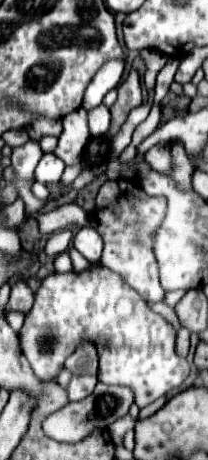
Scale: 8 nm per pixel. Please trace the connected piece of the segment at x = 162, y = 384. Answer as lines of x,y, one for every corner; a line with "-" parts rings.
94,269
88,275
90,275
88,283
86,279
82,283
82,273
52,273
36,289
34,305
26,313
24,325
18,333
20,349
28,359
34,375
42,379
56,377
62,371
66,357
82,341
88,341
98,349
98,357
100,357
98,381
108,385
128,383
130,387
134,387
134,393
136,393
134,403
140,409
150,405
154,399
166,395
174,387
180,387
190,373
190,365
186,359
176,355
176,331
172,329
172,325
166,323
160,315
156,315
132,287
122,283
118,273
110,269

